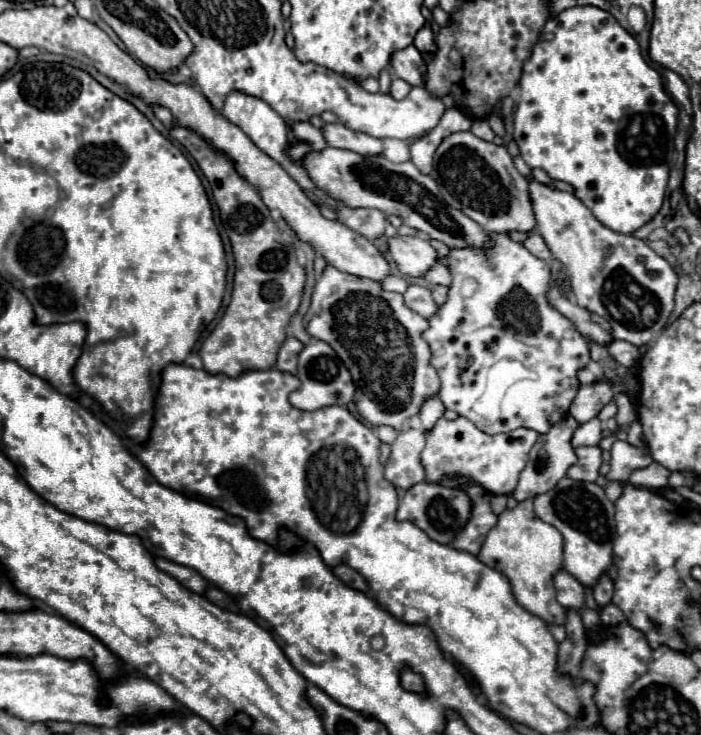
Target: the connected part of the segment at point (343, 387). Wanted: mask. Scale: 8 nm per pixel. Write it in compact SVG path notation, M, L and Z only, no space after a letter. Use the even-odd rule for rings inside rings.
M311 340L299 354L299 368L297 378L301 380L301 386L289 396L291 404L299 410L317 410L323 406L345 406L353 400L355 386L351 382L349 370L343 366L343 362L337 358L337 354L327 346L327 342Z

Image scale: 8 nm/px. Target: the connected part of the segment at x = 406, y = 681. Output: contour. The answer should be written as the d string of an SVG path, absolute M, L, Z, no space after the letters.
M405 666L405 668L401 670L399 680L401 680L401 686L403 686L405 690L415 692L415 694L425 694L425 682L423 682L421 674L413 672L409 666Z

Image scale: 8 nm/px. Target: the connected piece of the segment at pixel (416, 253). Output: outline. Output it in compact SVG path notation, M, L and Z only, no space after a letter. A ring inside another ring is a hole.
M411 236L389 238L389 252L393 254L397 268L403 274L415 278L423 278L435 264L439 264L437 250L429 244L429 240L423 238Z

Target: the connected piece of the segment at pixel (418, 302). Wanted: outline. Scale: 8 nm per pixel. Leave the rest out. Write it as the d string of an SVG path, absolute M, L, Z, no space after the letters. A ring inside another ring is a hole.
M417 284L409 286L407 292L403 294L403 298L405 298L405 304L407 304L413 312L421 314L423 318L431 318L431 316L439 310L439 306L435 304L431 292L429 292L427 288L423 288L423 286L417 286Z

